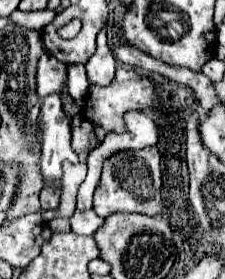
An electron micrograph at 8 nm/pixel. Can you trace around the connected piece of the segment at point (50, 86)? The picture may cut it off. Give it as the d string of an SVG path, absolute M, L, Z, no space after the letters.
M44 53L38 61L38 95L46 97L50 93L64 93L66 91L66 77L68 77L68 65L58 61L54 55Z

